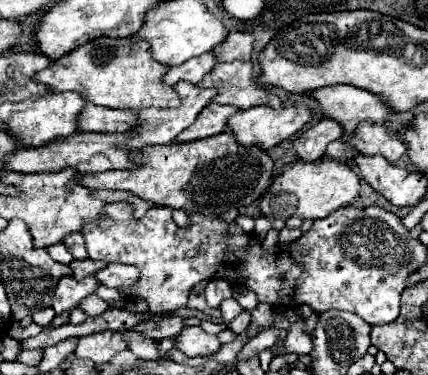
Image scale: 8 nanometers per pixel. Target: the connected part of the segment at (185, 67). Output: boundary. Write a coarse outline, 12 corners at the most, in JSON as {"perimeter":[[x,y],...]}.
{"perimeter":[[205,52],[171,66],[165,84],[197,84],[217,64],[217,52]]}

